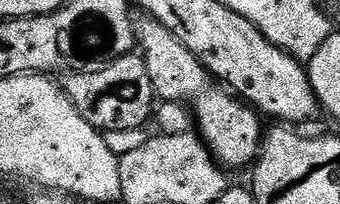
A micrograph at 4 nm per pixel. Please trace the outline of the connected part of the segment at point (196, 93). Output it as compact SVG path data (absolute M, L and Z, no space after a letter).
M150 19L140 20L137 49L145 63L145 71L149 71L149 79L153 79L156 98L160 102L177 101L190 106L198 136L203 138L203 144L211 150L211 156L220 166L231 170L243 169L248 164L248 168L258 158L265 136L265 125L259 122L260 114L226 88L213 83L207 68L191 54L189 47L172 35L169 27L161 27L161 23Z

